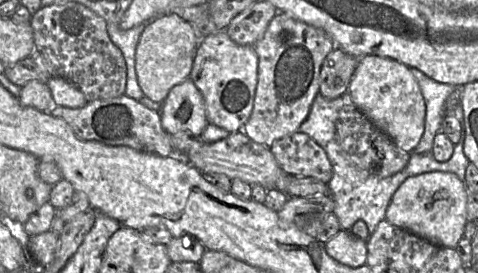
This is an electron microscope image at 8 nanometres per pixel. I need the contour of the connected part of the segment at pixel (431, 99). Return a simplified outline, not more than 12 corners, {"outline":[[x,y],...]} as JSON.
{"outline":[[410,70],[426,107],[424,132],[412,153],[432,151],[456,87]]}

